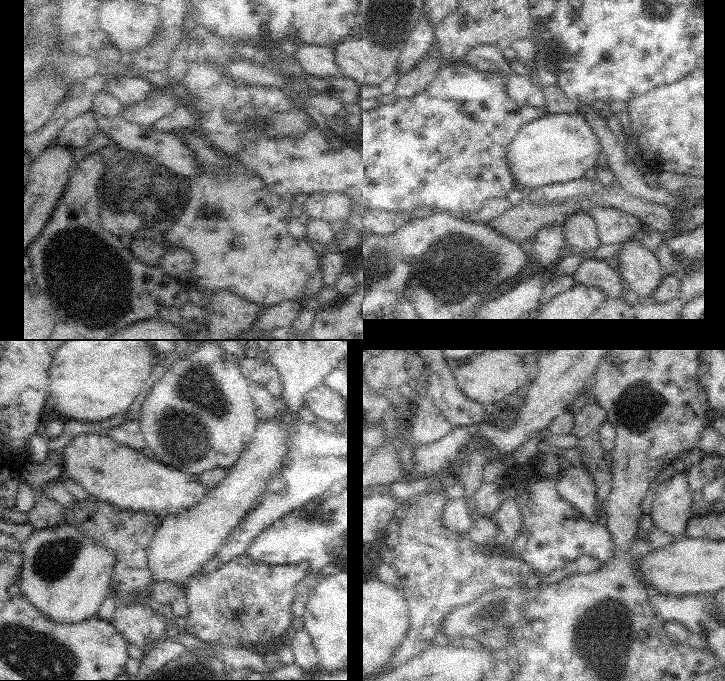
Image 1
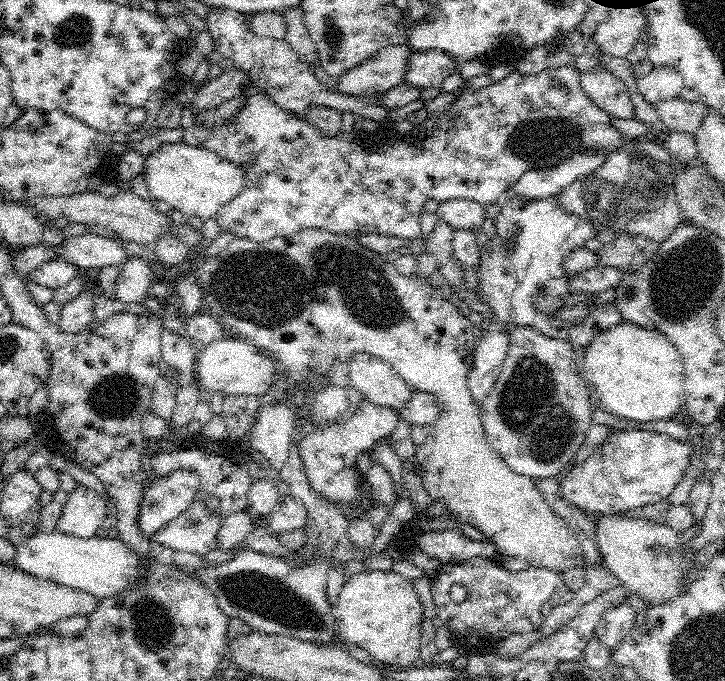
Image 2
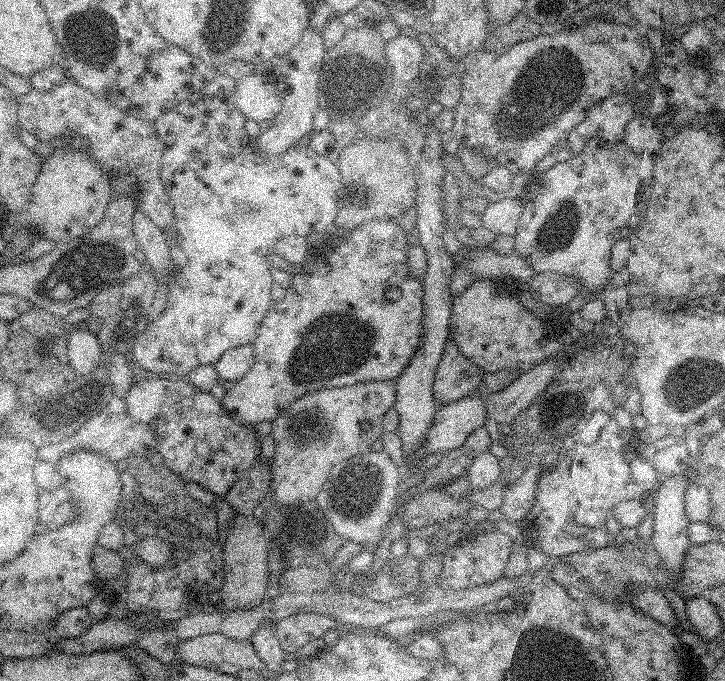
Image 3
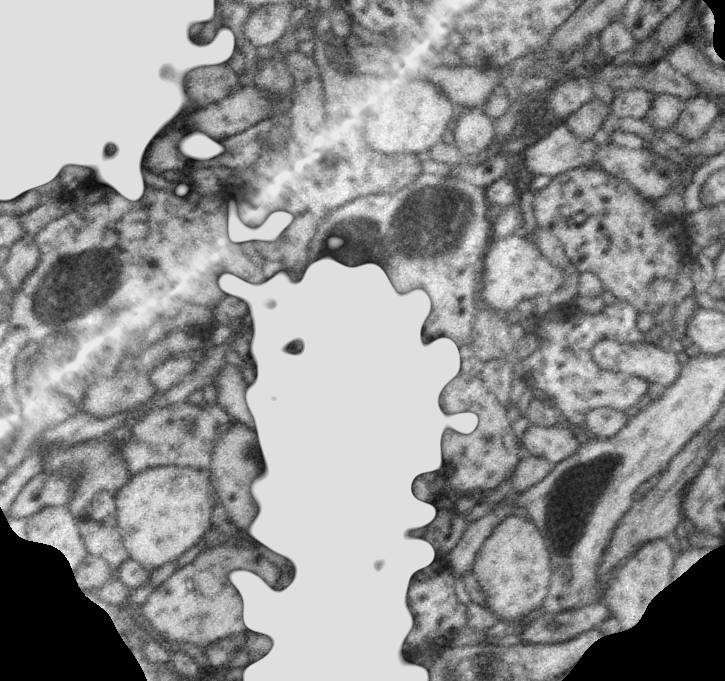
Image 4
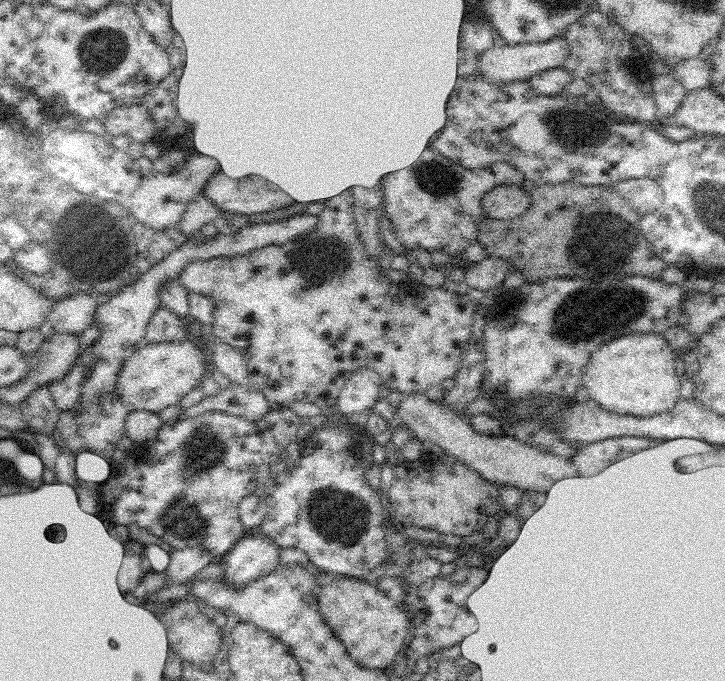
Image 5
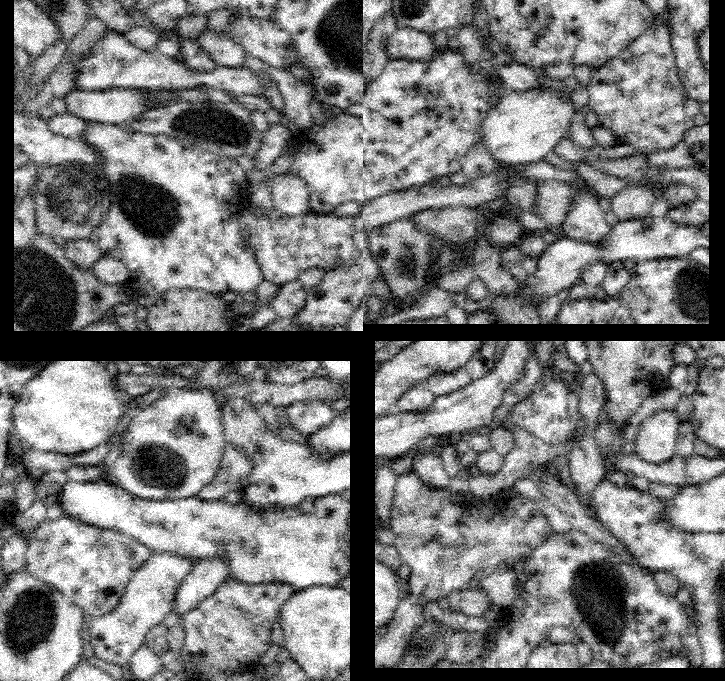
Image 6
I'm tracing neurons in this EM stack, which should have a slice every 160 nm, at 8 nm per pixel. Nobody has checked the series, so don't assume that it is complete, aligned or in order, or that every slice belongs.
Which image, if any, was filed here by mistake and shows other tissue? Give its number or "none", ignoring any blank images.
3

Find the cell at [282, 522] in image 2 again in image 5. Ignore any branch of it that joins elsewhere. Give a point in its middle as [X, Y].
[253, 557]

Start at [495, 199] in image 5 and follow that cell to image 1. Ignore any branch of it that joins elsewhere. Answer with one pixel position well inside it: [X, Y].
[336, 209]

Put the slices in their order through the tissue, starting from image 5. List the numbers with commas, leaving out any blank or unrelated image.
5, 4, 2, 1, 6

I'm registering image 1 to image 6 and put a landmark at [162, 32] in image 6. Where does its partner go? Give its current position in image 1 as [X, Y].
[233, 33]

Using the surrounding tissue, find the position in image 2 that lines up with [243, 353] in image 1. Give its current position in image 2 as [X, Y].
[493, 354]

